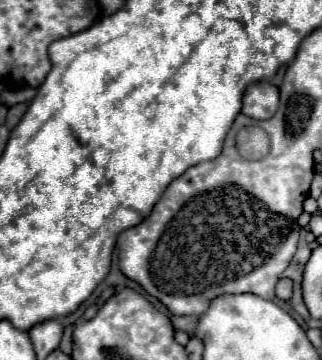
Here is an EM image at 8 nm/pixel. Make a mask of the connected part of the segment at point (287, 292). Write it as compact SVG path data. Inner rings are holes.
M279 279L275 285L275 295L283 301L291 299L291 289L293 289L293 281L291 279Z

